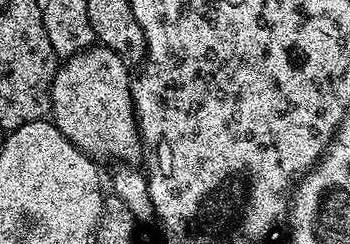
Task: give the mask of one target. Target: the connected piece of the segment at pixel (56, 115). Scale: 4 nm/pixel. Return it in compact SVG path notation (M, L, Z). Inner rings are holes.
M94 44L58 65L49 104L53 125L90 158L118 158L118 163L129 164L137 153L142 153L141 133L137 130L137 114L133 110L130 67L106 46Z

